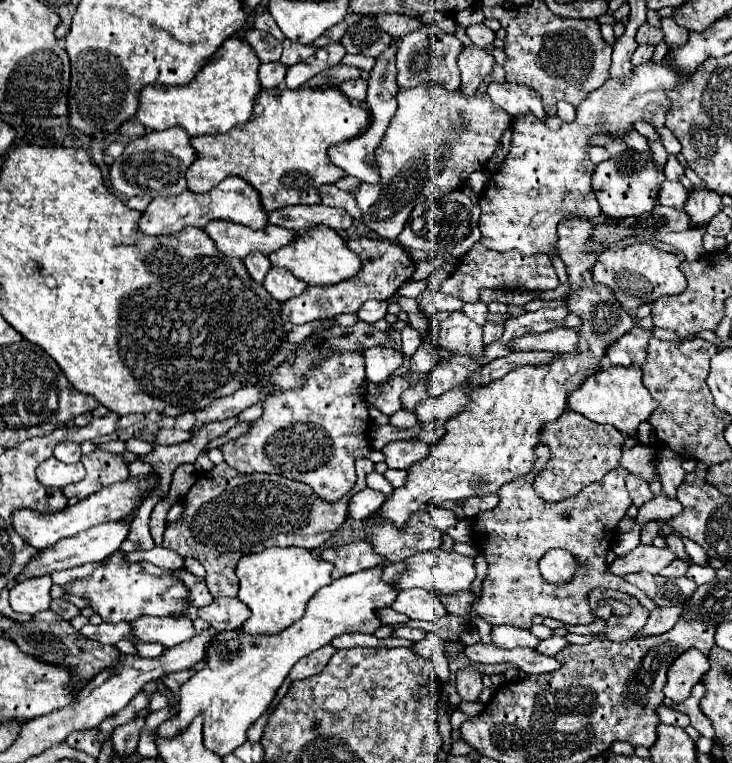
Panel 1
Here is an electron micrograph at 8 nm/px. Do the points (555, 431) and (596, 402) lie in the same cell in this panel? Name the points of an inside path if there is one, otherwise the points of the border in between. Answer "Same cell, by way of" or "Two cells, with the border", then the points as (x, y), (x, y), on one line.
Two cells, with the border (567, 409), (583, 414), (592, 422), (611, 424), (628, 437)

